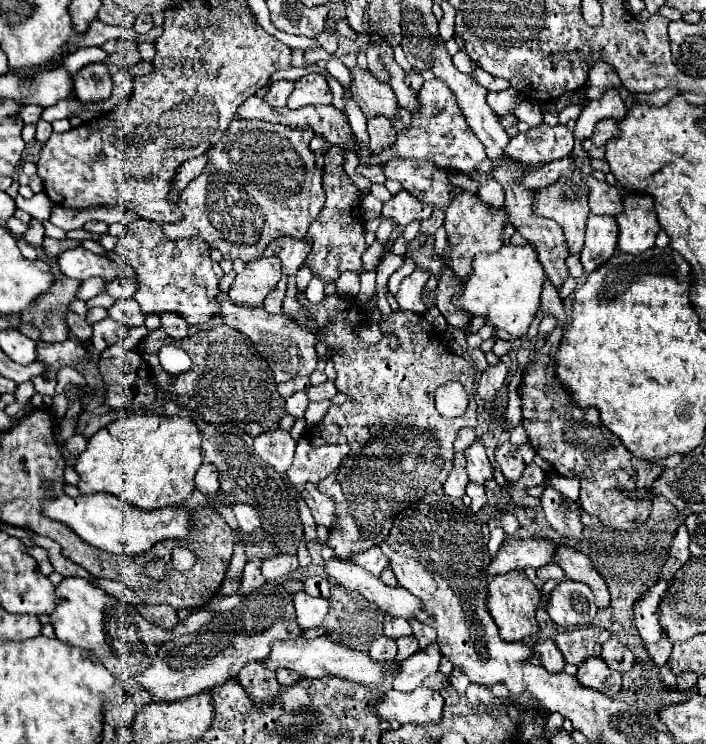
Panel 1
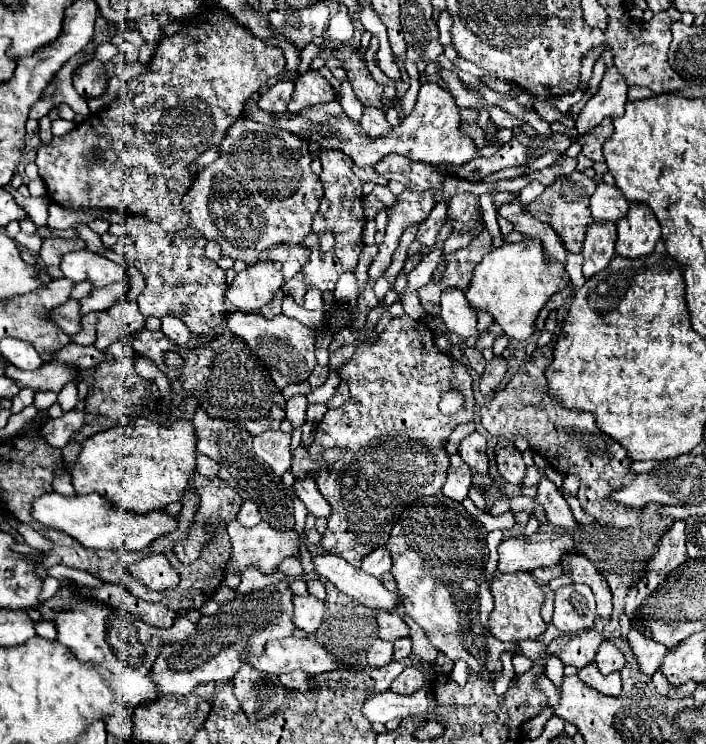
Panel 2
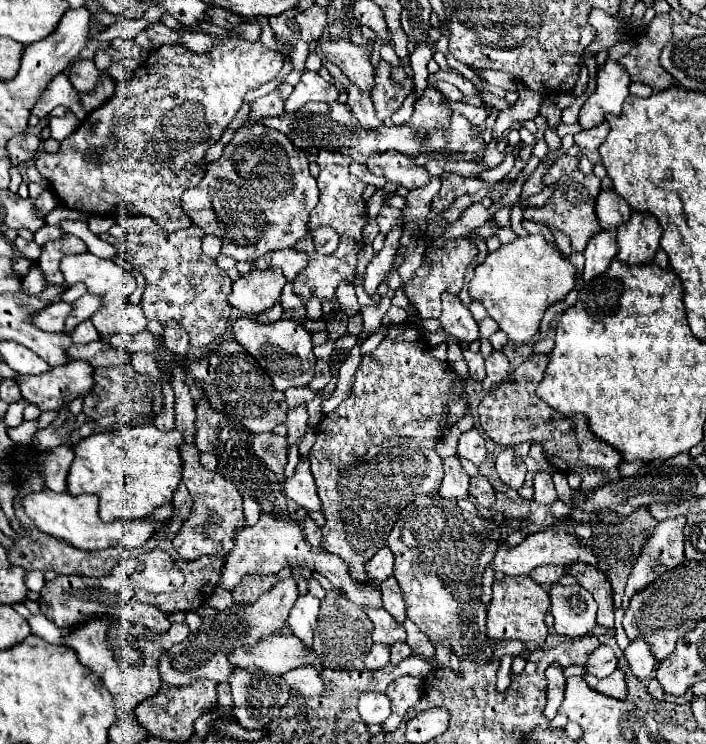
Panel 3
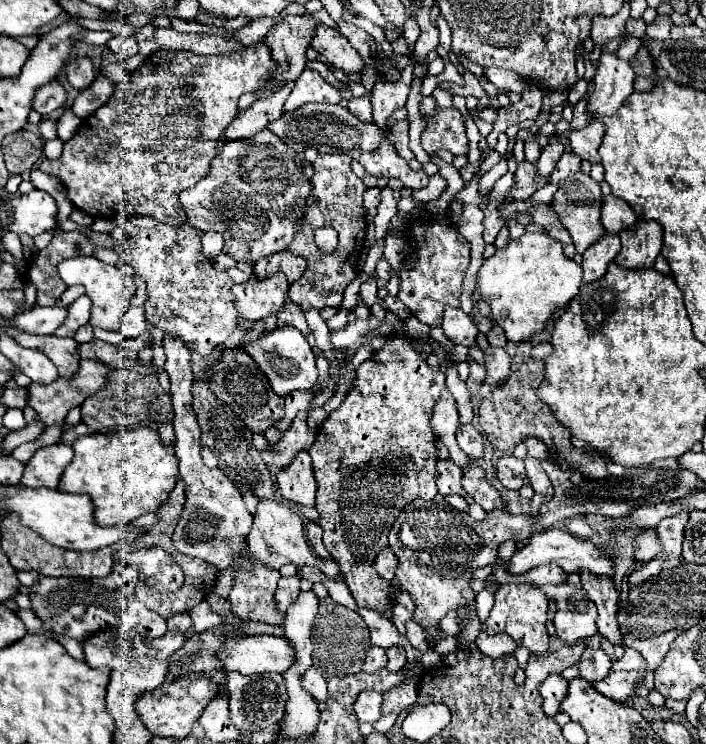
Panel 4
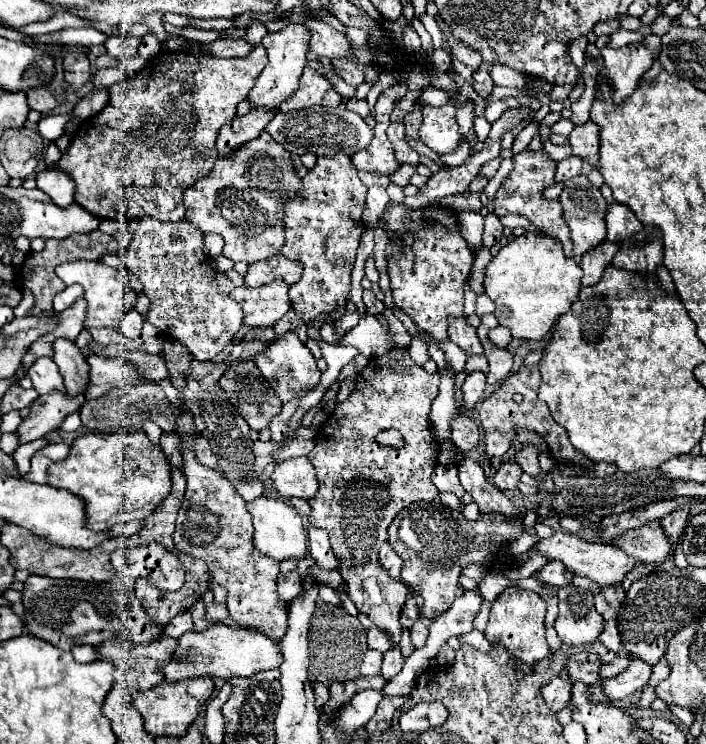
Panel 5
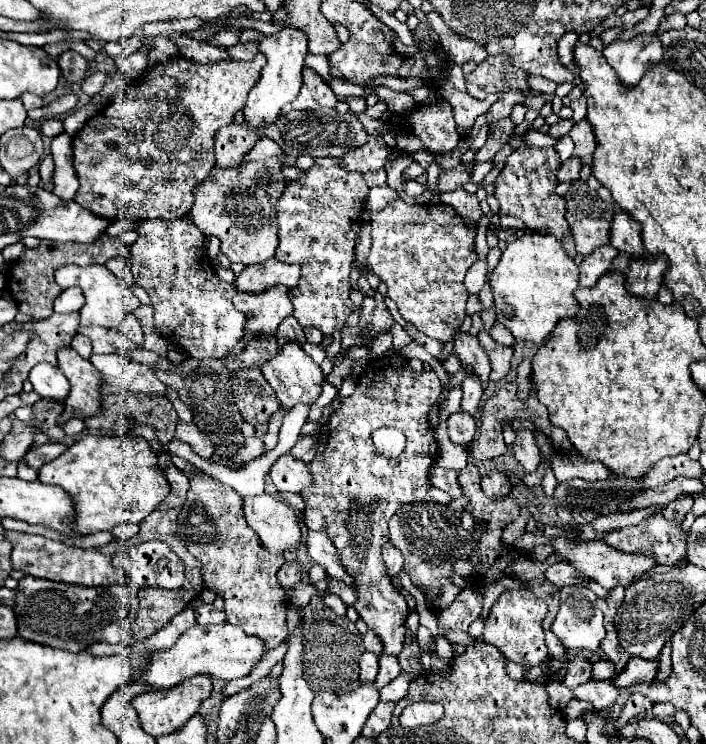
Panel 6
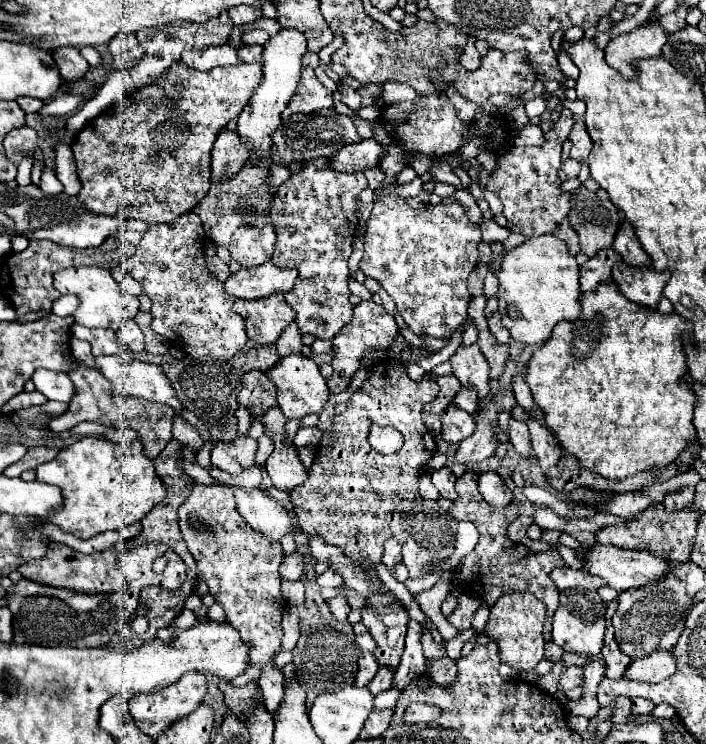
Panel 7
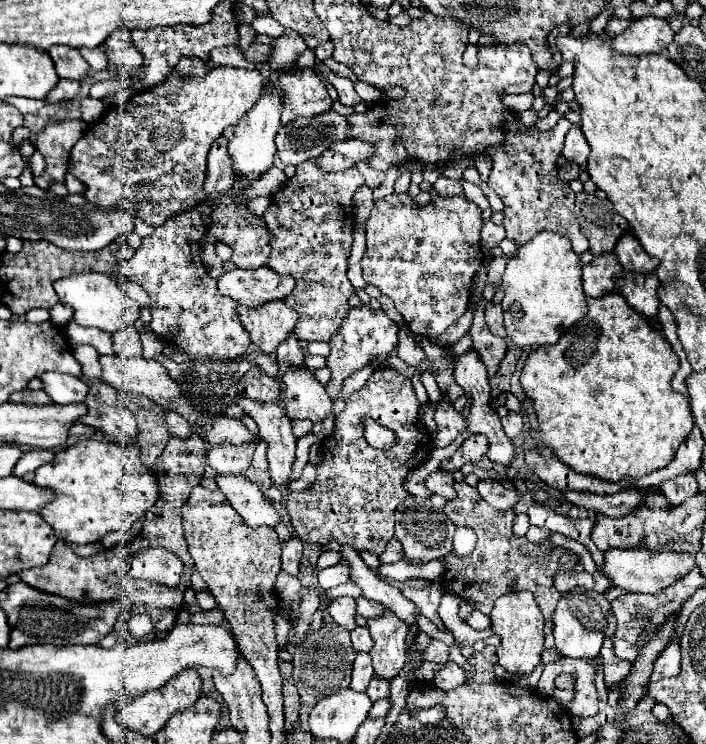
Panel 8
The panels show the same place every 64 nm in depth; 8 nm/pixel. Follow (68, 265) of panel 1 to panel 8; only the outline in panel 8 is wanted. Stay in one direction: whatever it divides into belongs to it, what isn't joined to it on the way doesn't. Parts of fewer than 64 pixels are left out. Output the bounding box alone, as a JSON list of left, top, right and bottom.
[54,274,140,332]

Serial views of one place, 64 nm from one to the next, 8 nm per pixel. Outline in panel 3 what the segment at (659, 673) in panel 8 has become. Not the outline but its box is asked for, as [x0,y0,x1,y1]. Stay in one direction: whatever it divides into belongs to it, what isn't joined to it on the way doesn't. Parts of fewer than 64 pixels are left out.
[584,668,628,700]

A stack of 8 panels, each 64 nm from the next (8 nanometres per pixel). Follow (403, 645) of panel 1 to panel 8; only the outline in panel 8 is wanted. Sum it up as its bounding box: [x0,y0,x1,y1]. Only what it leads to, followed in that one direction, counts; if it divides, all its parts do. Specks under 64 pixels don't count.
[366,678,390,702]

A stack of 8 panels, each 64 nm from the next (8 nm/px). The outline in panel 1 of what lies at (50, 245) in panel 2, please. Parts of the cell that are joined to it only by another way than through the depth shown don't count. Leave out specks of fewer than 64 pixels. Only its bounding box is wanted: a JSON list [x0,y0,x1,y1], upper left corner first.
[42,236,82,258]

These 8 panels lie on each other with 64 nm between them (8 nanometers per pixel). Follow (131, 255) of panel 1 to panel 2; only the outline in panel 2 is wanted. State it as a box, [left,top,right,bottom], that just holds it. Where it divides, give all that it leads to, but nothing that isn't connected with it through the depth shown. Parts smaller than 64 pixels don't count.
[114,216,228,336]

